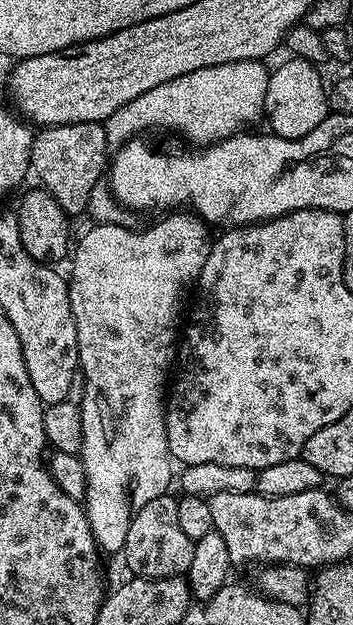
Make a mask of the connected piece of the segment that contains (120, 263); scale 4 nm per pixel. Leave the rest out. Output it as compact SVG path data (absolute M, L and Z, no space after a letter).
M171 213L160 223L155 223L152 227L147 227L144 231L130 231L123 223L95 223L84 233L78 236L77 242L73 247L73 259L75 264L71 267L69 274L69 286L71 289L71 308L73 309L73 321L77 325L77 341L79 342L79 369L81 372L81 391L83 387L83 399L79 403L81 413L81 429L83 430L83 444L79 450L79 455L83 460L85 469L85 481L87 482L87 494L85 496L85 510L87 520L93 529L95 544L100 552L115 551L122 552L125 545L125 533L129 533L131 519L135 516L135 509L153 501L153 497L161 497L168 494L170 485L173 483L173 460L169 441L167 440L167 416L165 414L165 392L169 387L169 375L167 370L172 370L173 364L177 359L177 336L181 331L181 315L179 319L179 306L183 303L183 290L187 286L194 284L199 278L201 269L211 252L213 242L213 231L208 224L204 223L198 215L194 213Z

